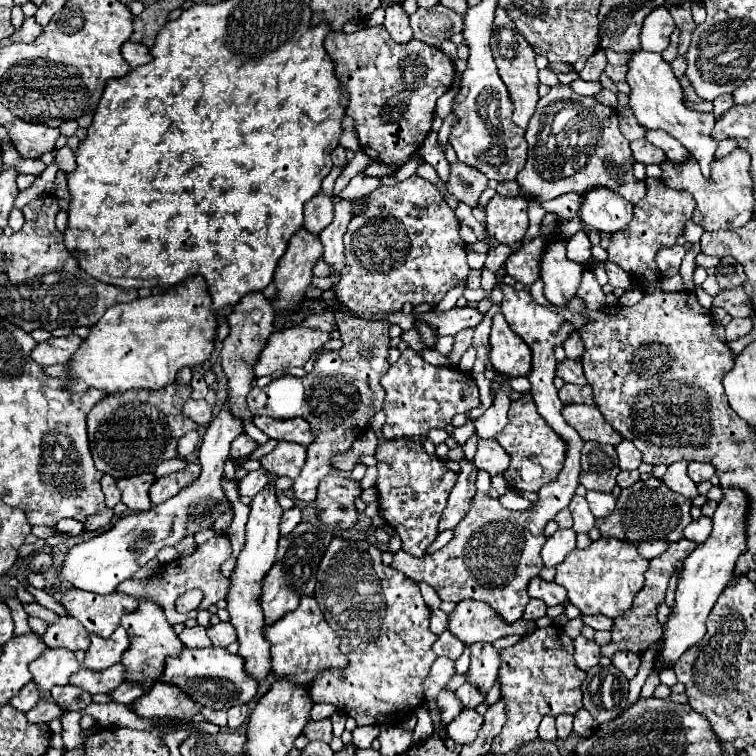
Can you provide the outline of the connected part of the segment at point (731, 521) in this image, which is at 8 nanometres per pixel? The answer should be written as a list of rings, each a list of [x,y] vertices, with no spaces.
[[[734,487],[722,489],[722,501],[718,503],[718,509],[712,517],[714,529],[710,537],[704,543],[700,543],[684,561],[682,575],[676,587],[676,603],[664,625],[664,637],[662,637],[664,647],[656,659],[656,665],[660,661],[668,663],[678,661],[680,655],[690,645],[694,645],[704,637],[706,617],[710,615],[716,599],[732,579],[736,559],[746,553],[746,517],[748,517],[748,495],[742,489]]]

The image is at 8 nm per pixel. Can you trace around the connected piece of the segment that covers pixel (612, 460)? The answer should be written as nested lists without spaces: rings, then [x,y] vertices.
[[[596,441],[584,443],[580,483],[586,489],[610,493],[616,485],[618,473],[620,473],[620,467],[618,467],[618,455],[614,445],[602,445]]]

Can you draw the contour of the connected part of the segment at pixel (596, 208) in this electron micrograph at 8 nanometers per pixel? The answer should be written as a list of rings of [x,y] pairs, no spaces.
[[[594,187],[582,195],[578,215],[586,225],[602,231],[604,235],[612,235],[632,219],[632,203],[604,187]]]

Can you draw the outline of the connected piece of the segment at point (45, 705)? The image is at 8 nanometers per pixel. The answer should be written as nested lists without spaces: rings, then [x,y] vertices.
[[[40,699],[38,705],[28,711],[26,717],[32,723],[50,723],[52,719],[58,719],[60,715],[62,715],[62,709],[56,703],[48,703],[48,701]]]

